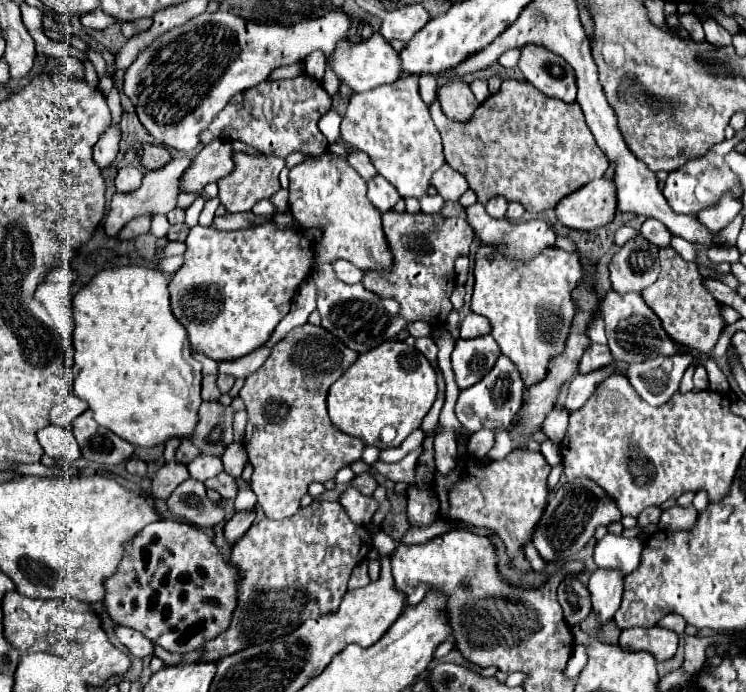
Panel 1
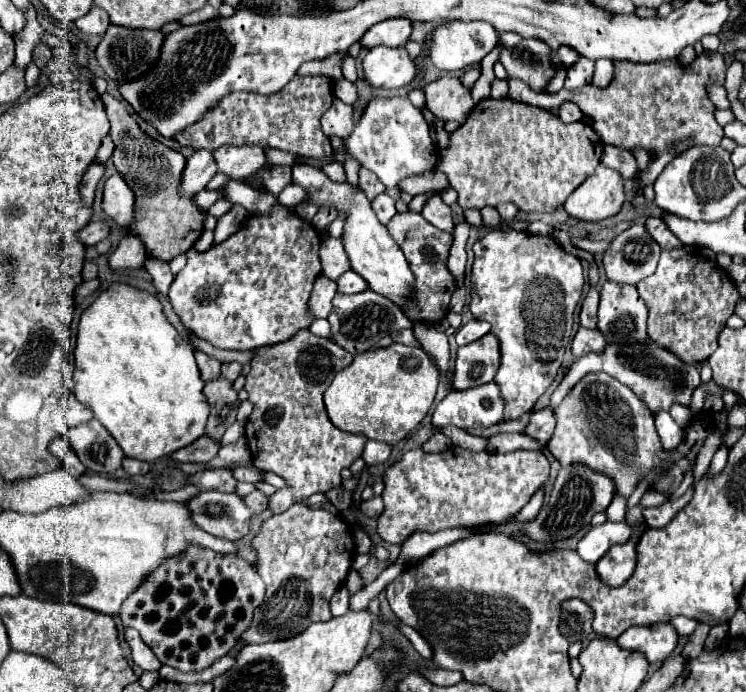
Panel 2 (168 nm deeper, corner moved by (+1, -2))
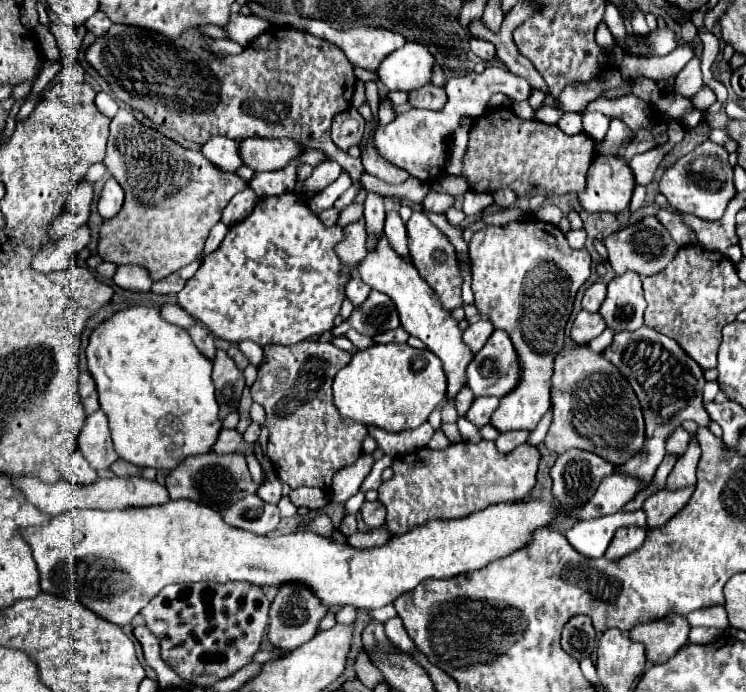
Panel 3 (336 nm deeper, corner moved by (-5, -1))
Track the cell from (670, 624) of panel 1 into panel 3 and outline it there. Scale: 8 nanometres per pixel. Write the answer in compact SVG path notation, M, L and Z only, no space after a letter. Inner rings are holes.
M711 606L711 608L701 608L691 614L687 614L687 622L691 626L705 626L705 628L717 628L719 632L729 630L729 620L727 612L723 606Z

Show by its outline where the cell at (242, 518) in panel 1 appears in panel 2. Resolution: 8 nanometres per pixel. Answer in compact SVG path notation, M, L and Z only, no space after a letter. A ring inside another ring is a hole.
M255 489L253 493L249 493L245 499L245 505L253 511L253 513L261 513L263 511L263 505L269 507L269 497L265 493L261 493L259 489Z

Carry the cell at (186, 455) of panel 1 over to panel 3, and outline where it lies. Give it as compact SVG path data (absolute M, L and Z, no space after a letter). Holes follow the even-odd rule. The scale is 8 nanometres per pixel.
M221 430L219 432L219 438L213 446L213 452L223 456L223 454L231 454L231 452L237 452L239 446L243 444L243 438L237 434L237 430Z

